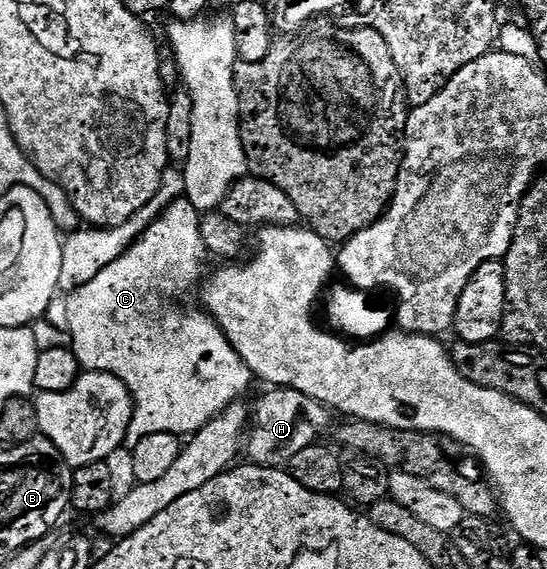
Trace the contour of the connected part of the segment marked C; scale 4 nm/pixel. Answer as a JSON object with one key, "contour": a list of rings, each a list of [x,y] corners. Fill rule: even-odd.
{"contour":[[[186,199],[174,202],[152,222],[139,240],[107,265],[97,277],[66,294],[65,298],[55,296],[45,314],[45,321],[53,328],[67,328],[70,348],[82,370],[113,375],[121,379],[121,383],[125,383],[131,392],[135,414],[129,423],[126,439],[126,444],[131,447],[141,443],[145,435],[198,433],[220,411],[236,404],[239,396],[253,382],[251,369],[241,360],[239,352],[219,330],[214,319],[194,321],[181,306],[171,302],[182,293],[189,292],[195,284],[196,288],[204,276],[203,257],[208,256],[208,251],[201,239],[200,216],[199,210],[192,208]]]}

